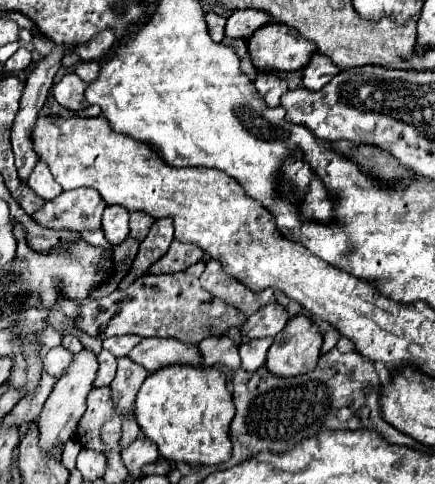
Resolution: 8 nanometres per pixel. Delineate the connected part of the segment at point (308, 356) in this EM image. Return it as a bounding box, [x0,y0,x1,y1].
[266,316,322,378]

